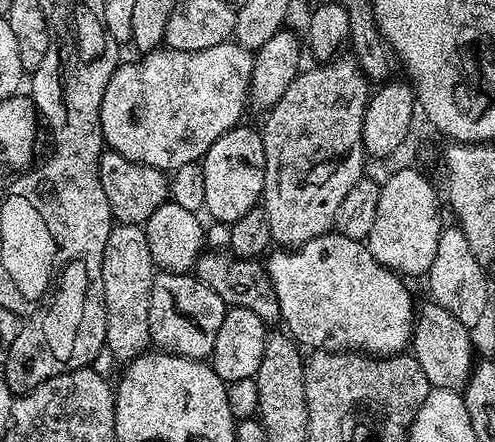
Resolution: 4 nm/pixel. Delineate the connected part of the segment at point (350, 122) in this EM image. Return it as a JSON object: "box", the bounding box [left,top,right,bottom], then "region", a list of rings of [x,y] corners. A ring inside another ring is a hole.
{"box":[261,55,369,247],"region":[[[339,55],[316,64],[316,69],[304,68],[266,114],[267,122],[261,125],[265,143],[265,187],[261,208],[269,219],[271,239],[276,246],[298,247],[322,233],[332,232],[337,207],[341,207],[345,195],[353,191],[357,182],[364,180],[363,120],[369,82],[355,61],[346,59]]]}

